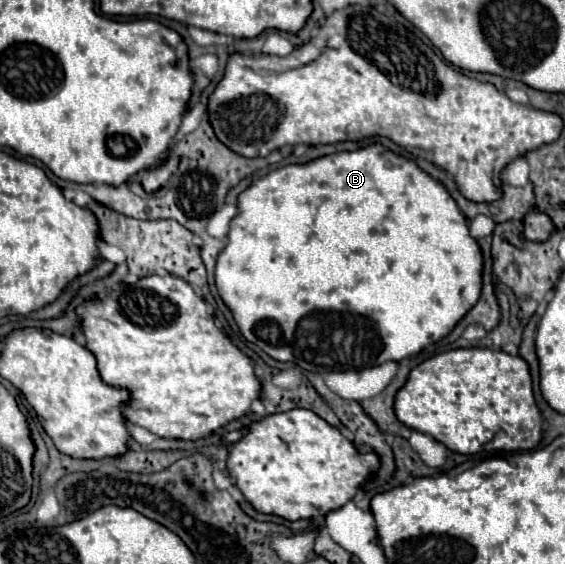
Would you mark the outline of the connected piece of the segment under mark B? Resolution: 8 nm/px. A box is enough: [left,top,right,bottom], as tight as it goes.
[215,143,483,373]

